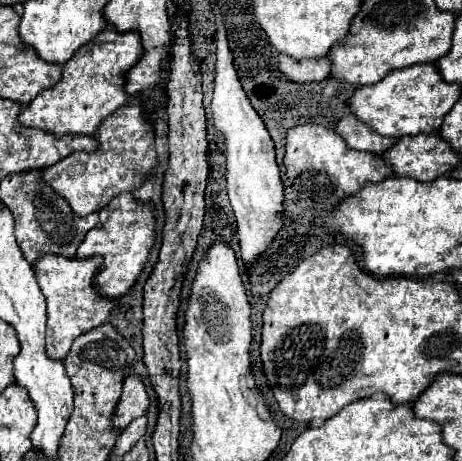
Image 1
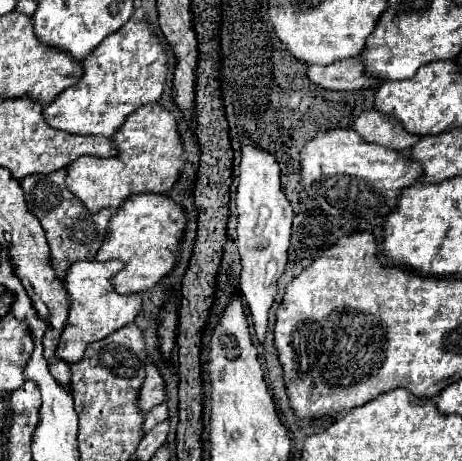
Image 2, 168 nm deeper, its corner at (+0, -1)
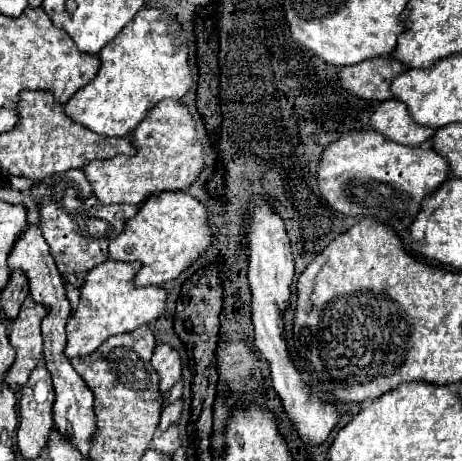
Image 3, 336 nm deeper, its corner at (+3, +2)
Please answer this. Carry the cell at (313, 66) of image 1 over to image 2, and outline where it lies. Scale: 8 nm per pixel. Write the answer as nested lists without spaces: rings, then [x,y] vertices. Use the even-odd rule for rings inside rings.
[[[359,58],[339,60],[329,66],[307,64],[307,76],[317,86],[329,90],[359,90],[377,84],[375,78],[363,74],[363,64]]]

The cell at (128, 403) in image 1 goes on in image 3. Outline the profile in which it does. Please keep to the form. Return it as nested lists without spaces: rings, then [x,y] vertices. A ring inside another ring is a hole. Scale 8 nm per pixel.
[[[158,345],[152,355],[152,365],[160,373],[160,391],[168,393],[182,377],[182,361],[174,347]]]

